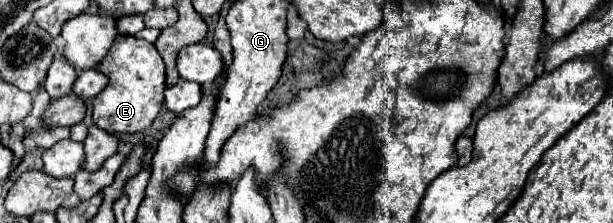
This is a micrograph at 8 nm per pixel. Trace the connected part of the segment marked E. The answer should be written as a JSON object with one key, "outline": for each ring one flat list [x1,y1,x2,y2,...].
{"outline":[[119,35,113,41,107,57,97,65,107,75,107,87,93,99,93,123,107,133,139,133,147,129,163,105,165,65,153,43,133,35]]}

